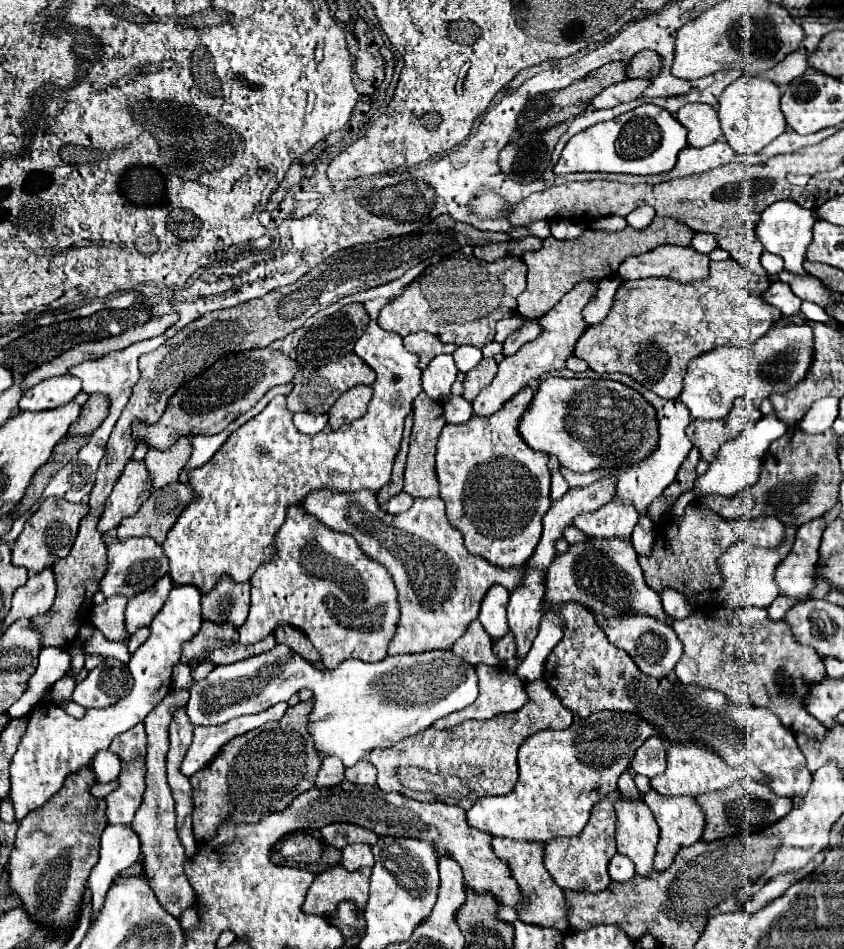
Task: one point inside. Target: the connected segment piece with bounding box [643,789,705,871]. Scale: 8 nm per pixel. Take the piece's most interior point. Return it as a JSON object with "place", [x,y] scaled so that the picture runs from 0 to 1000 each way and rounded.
{"place":[806,863]}

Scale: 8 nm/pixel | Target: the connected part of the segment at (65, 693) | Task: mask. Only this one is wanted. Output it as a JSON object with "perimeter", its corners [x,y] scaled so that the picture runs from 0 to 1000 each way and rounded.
{"perimeter":[[[75,713],[75,715],[71,715],[63,722],[62,739],[68,743],[70,743],[72,739],[82,739],[86,726],[89,726],[86,715],[84,715],[84,713]]]}

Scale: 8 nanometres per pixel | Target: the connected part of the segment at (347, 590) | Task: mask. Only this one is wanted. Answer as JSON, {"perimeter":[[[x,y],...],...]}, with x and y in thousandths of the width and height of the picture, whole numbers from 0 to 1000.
{"perimeter":[[[345,534],[340,547],[328,562],[328,587],[321,593],[309,595],[297,608],[297,644],[288,661],[283,663],[283,678],[297,680],[326,665],[328,659],[340,656],[354,661],[380,690],[385,705],[397,705],[409,694],[451,697],[459,690],[459,680],[468,667],[473,652],[470,621],[461,602],[430,585],[421,568],[411,562],[399,562],[380,553],[357,534]]]}

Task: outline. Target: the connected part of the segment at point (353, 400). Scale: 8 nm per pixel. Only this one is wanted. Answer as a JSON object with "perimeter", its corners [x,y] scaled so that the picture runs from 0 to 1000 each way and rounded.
{"perimeter":[[[421,406],[411,414],[406,414],[387,435],[392,452],[402,452],[404,448],[425,442],[435,433],[435,425],[440,416],[442,410],[437,406]]]}

